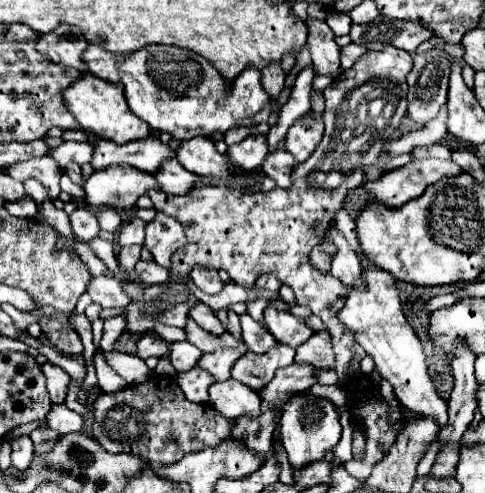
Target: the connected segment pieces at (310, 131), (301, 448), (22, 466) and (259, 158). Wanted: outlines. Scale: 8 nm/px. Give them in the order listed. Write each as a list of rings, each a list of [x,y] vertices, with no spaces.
[[[303,117],[295,121],[295,127],[287,131],[285,149],[295,155],[295,163],[303,163],[311,157],[323,137],[323,121],[313,117]]]
[[[303,391],[299,395],[293,395],[283,403],[281,407],[281,441],[287,451],[289,463],[293,469],[301,469],[317,459],[325,457],[325,451],[333,449],[341,439],[341,423],[337,407],[327,397],[311,395],[309,391]]]
[[[21,435],[11,441],[11,447],[13,447],[13,453],[11,453],[13,463],[11,465],[17,467],[19,471],[25,471],[33,459],[33,441],[29,439],[29,435]]]
[[[247,135],[241,143],[227,149],[227,157],[231,159],[231,163],[243,171],[255,171],[257,167],[261,167],[267,153],[269,149],[265,135]]]

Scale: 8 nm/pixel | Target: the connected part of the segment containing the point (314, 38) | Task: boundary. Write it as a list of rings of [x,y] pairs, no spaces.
[[[307,19],[309,27],[309,51],[313,59],[313,67],[319,75],[331,75],[339,69],[341,59],[339,59],[339,45],[335,43],[335,35],[327,27],[325,21],[321,19]]]

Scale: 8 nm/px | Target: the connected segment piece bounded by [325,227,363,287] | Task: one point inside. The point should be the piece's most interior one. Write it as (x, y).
(346, 266)

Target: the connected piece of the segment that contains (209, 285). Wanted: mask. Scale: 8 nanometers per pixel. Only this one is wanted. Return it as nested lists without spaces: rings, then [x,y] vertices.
[[[193,267],[189,277],[205,293],[211,293],[213,295],[213,293],[219,293],[223,289],[223,283],[221,283],[217,271],[211,271],[207,267]]]

